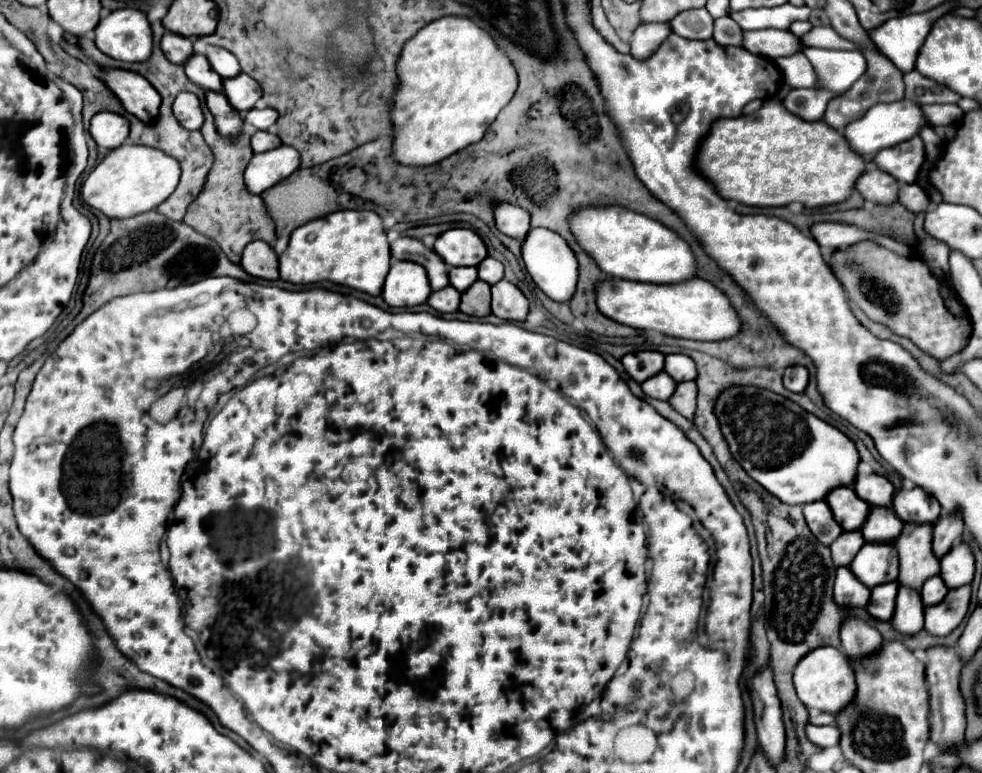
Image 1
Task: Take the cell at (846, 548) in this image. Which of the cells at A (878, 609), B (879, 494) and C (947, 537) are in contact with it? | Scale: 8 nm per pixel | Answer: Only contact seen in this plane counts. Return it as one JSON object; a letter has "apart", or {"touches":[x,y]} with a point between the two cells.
{"A":"apart","B":"apart","C":"apart"}

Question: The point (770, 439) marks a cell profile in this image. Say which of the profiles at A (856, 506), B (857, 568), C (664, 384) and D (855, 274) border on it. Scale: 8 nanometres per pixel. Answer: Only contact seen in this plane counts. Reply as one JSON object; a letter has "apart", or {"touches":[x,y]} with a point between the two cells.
{"A":{"touches":[836,488]},"B":"apart","C":"apart","D":"apart"}

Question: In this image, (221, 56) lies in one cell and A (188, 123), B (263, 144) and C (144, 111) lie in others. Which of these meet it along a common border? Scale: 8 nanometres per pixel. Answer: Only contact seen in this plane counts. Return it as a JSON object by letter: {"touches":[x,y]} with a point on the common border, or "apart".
{"A":"apart","B":"apart","C":"apart"}

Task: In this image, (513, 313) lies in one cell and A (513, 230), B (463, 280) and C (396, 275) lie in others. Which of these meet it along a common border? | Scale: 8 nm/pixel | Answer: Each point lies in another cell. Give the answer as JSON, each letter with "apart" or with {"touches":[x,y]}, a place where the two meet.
{"A":"apart","B":"apart","C":"apart"}

